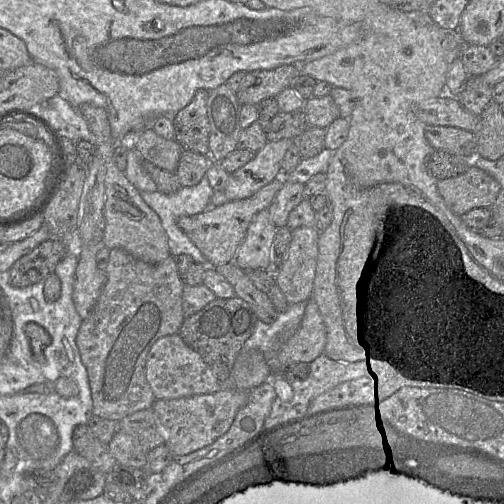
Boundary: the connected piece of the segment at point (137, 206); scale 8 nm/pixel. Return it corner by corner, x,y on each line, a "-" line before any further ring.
115,162
108,164
105,176
103,246
110,250
120,248
135,258
148,263
159,264
171,256
168,237
158,215
144,202
138,191
119,170

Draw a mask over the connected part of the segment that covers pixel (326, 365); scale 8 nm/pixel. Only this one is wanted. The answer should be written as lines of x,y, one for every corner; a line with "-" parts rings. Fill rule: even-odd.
321,354
307,363
309,363
308,374
301,379
288,379
283,375
283,372
270,375
270,380
273,381
275,399
264,422
265,430
284,424
281,423
281,420
290,422
307,417
307,407
315,397
340,383
363,376
370,365
365,361
340,362
327,357
325,354

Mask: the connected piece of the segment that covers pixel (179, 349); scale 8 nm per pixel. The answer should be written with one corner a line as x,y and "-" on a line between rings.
179,334
163,336
152,345
145,361
145,376
155,399
208,394
220,389
220,383
212,369

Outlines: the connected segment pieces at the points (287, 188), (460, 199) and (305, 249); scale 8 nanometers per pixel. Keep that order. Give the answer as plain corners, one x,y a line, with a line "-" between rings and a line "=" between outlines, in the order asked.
284,181
283,186
276,194
268,207
270,217
276,228
287,224
290,212
304,199
304,184
=
472,164
457,176
438,180
437,187
448,208
460,217
476,208
491,208
502,189
494,178
=
302,226
291,230
291,243
283,264
274,269
275,281
288,305
311,298
318,259
319,231

